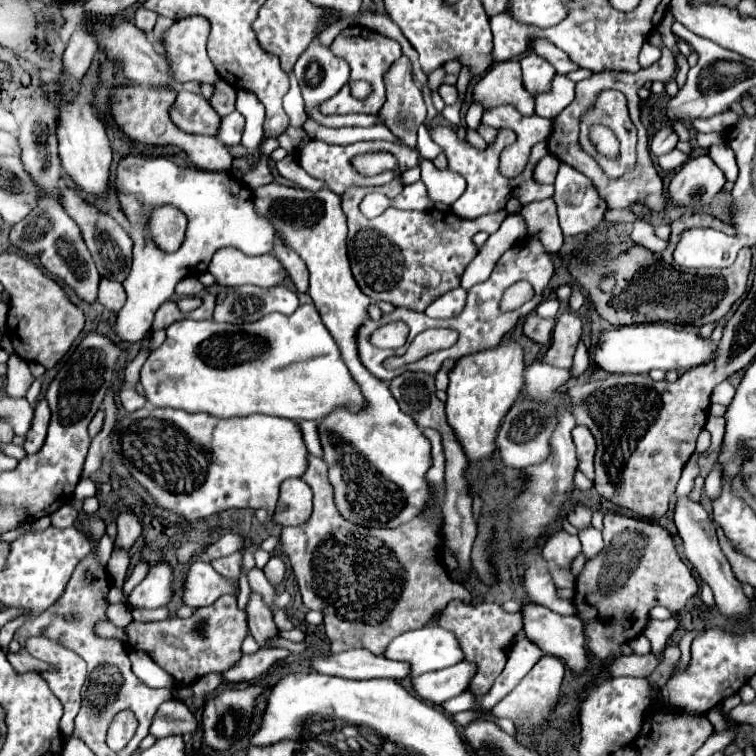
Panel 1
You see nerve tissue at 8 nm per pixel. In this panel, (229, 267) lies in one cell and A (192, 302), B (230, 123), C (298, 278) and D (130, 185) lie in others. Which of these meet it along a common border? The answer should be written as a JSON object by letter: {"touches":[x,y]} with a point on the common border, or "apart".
{"A":"apart","B":"apart","C":{"touches":[280,263]},"D":{"touches":[236,249]}}

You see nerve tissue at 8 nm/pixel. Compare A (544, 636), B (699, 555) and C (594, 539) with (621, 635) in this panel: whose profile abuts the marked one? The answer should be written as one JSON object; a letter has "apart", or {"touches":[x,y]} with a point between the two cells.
{"A":{"touches":[584,635]},"B":{"touches":[689,565]},"C":{"touches":[601,549]}}

